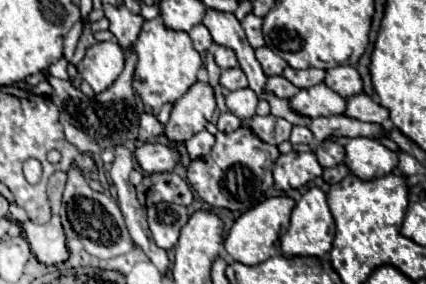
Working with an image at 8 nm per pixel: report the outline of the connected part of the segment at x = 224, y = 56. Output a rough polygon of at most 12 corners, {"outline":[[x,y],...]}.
{"outline":[[222,46],[214,50],[220,68],[234,68],[238,64],[234,52]]}

